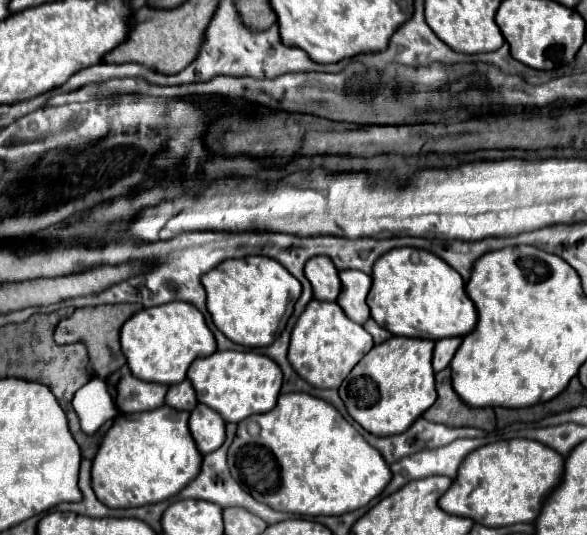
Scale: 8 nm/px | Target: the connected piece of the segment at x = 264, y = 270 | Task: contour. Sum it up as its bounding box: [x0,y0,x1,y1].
[201,256,301,348]

